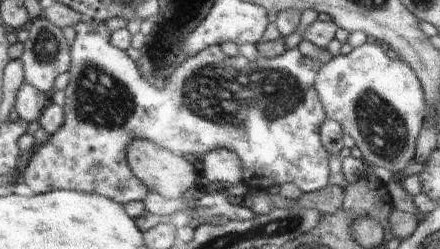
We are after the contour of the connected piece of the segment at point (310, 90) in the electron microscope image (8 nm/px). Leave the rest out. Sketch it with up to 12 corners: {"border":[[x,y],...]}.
{"border":[[83,17],[65,123],[21,172],[123,206],[132,141],[221,148],[242,189],[320,191],[329,157],[298,47],[188,57],[159,89]]}

